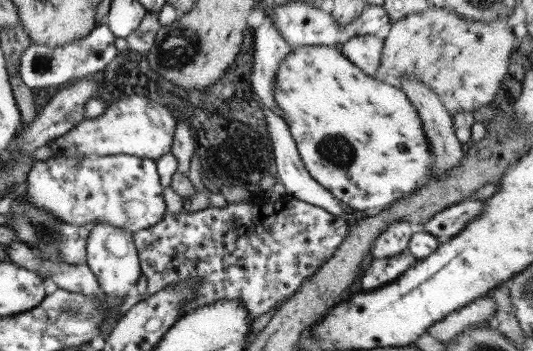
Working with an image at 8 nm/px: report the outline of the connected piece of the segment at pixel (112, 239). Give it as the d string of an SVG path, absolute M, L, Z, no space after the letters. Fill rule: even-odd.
M104 222L90 224L90 235L87 239L87 261L90 269L98 278L101 291L111 298L125 299L130 287L138 281L141 265L137 247L133 243L133 232L124 228L117 228Z

